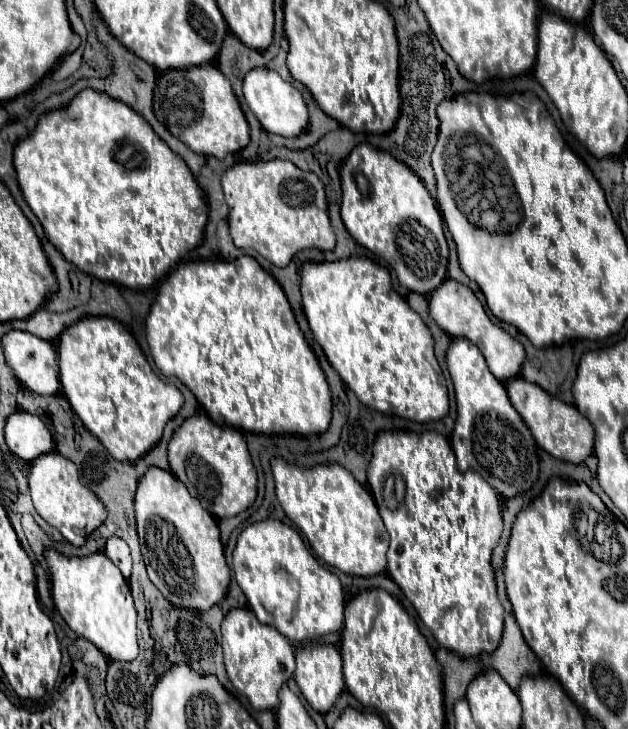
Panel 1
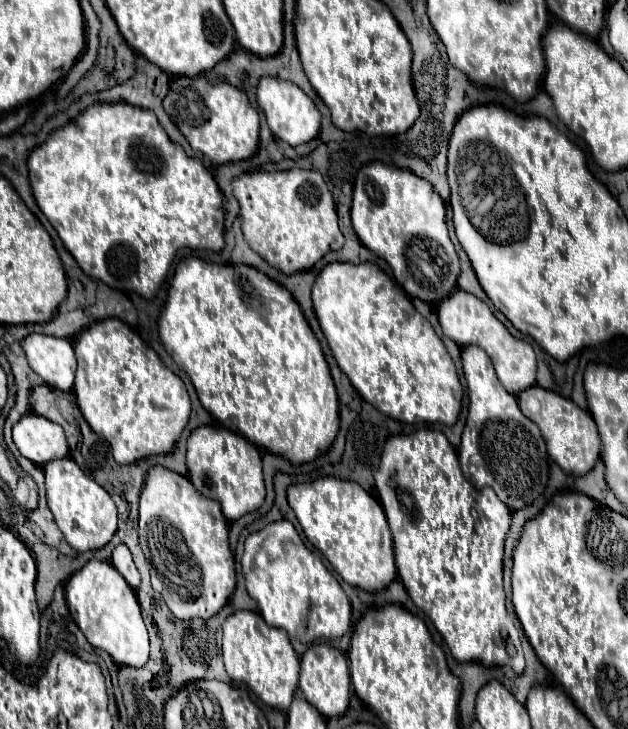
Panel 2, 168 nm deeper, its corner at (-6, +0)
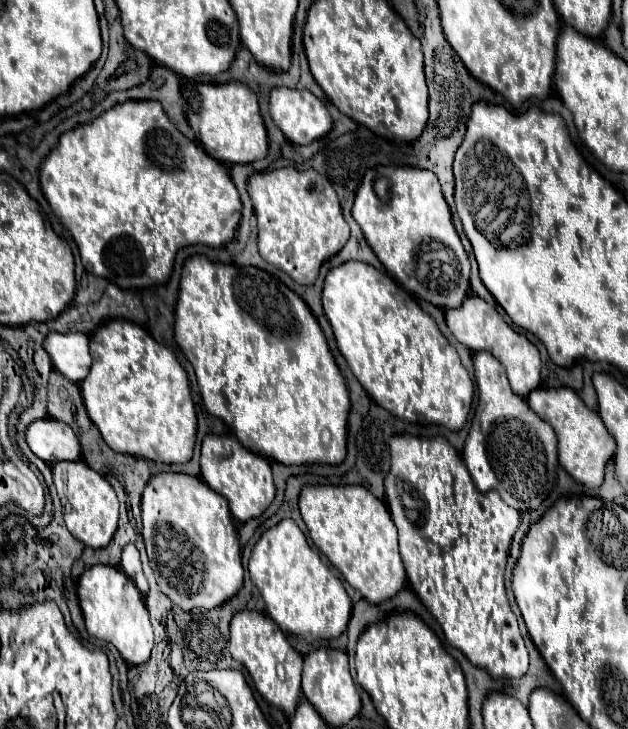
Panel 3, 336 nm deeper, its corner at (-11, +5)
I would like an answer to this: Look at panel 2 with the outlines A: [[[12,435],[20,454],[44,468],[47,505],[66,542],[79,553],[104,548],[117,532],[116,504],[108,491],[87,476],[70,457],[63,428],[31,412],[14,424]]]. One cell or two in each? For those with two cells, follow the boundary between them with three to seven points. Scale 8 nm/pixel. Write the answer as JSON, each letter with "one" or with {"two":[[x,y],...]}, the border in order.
{"A":{"two":[[69,456],[52,459],[42,466]]}}

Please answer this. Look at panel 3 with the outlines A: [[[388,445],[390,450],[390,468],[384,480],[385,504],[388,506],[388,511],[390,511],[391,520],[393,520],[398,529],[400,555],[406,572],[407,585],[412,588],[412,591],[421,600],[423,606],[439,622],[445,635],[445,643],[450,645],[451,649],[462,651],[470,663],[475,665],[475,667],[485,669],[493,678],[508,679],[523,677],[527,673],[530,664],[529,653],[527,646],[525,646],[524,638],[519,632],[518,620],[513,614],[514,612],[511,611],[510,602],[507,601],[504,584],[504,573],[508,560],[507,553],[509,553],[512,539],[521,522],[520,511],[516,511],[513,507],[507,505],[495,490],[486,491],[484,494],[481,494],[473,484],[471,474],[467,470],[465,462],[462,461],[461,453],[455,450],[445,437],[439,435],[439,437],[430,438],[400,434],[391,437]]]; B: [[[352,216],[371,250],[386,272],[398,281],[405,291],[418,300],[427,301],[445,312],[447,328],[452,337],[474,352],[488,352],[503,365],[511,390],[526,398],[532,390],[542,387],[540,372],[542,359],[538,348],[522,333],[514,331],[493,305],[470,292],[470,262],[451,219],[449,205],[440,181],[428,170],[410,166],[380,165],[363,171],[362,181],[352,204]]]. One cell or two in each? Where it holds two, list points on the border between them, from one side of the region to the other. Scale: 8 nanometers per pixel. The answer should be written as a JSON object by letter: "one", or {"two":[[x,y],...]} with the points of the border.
{"A":"one","B":{"two":[[470,292],[457,307],[444,310]]}}

